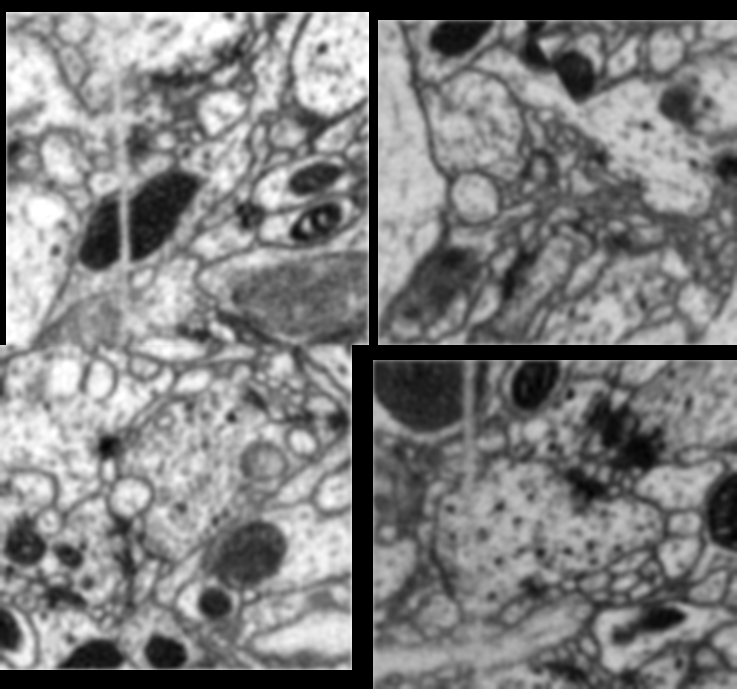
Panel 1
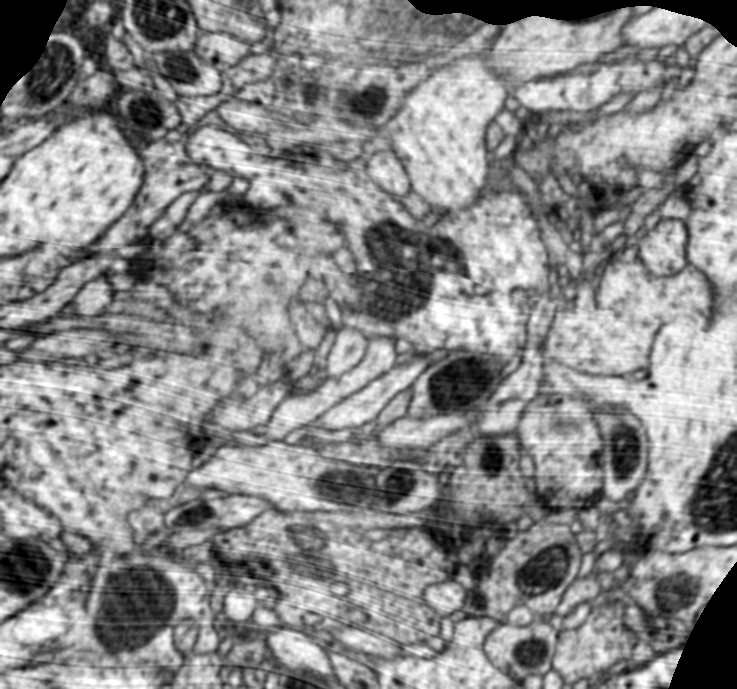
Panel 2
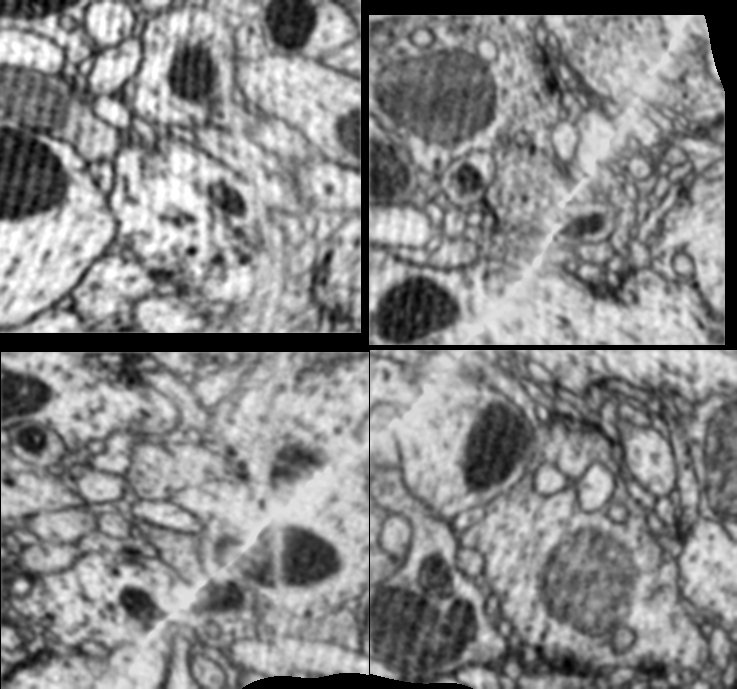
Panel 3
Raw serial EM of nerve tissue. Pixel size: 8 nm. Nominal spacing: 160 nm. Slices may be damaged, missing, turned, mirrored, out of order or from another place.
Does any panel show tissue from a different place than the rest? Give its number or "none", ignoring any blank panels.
none

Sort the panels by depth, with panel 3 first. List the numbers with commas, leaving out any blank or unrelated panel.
3, 2, 1

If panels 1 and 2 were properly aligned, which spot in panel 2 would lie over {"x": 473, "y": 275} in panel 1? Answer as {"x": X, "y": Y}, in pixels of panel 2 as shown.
{"x": 710, "y": 165}

